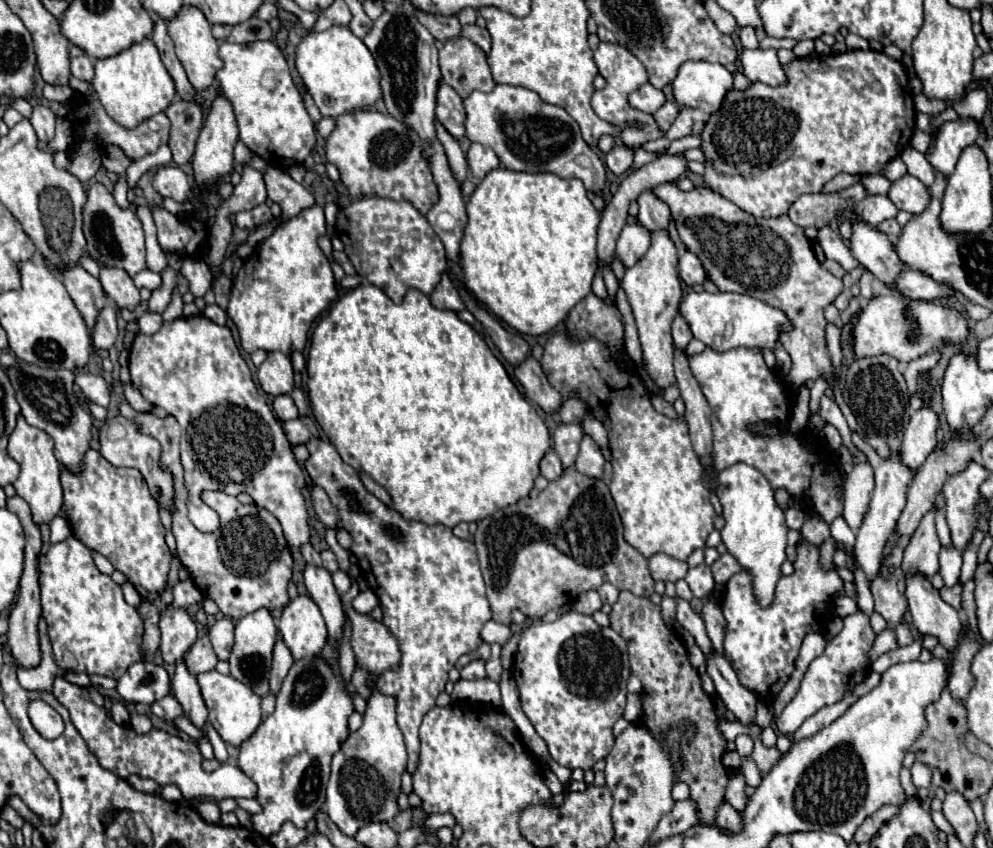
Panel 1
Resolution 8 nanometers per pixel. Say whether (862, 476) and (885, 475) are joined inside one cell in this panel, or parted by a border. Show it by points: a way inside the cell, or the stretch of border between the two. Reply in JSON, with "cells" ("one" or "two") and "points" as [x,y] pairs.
{"cells":"two","points":[[855,533],[857,533],[862,525],[865,513],[870,505],[873,489],[875,488],[874,471],[867,461]]}

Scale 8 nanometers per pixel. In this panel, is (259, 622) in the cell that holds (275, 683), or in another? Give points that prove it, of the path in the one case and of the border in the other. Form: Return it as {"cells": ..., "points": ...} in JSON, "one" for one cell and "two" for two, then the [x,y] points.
{"cells":"two","points":[[270,693],[269,673],[271,670],[273,660],[273,649],[277,637],[279,636]]}

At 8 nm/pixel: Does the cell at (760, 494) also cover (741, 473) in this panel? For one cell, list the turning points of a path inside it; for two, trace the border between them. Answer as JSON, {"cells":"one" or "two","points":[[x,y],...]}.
{"cells":"one","points":[[749,486]]}

